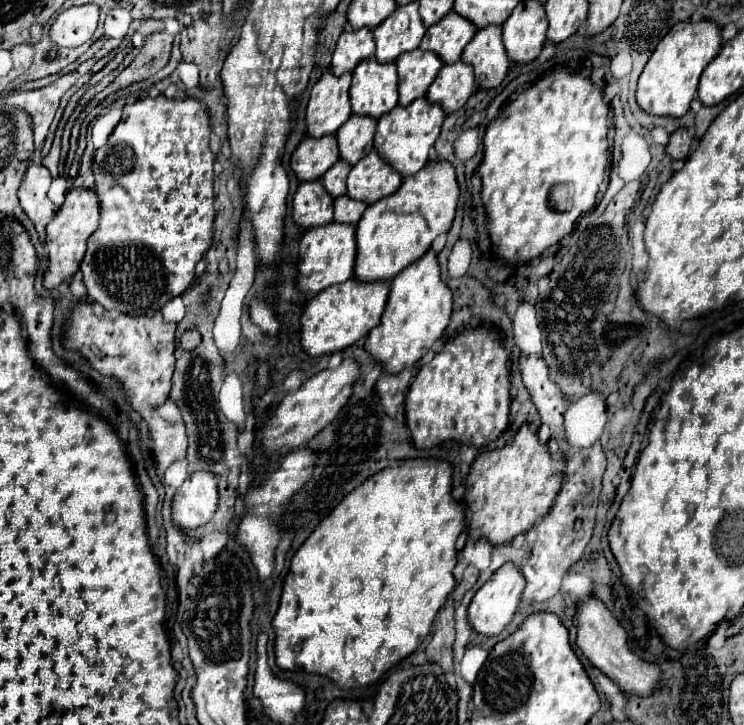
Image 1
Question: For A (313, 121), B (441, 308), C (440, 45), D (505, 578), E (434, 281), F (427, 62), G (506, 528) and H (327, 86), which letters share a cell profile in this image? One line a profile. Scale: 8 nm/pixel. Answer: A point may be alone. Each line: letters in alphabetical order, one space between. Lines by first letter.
A H
B E
C
D
F
G

